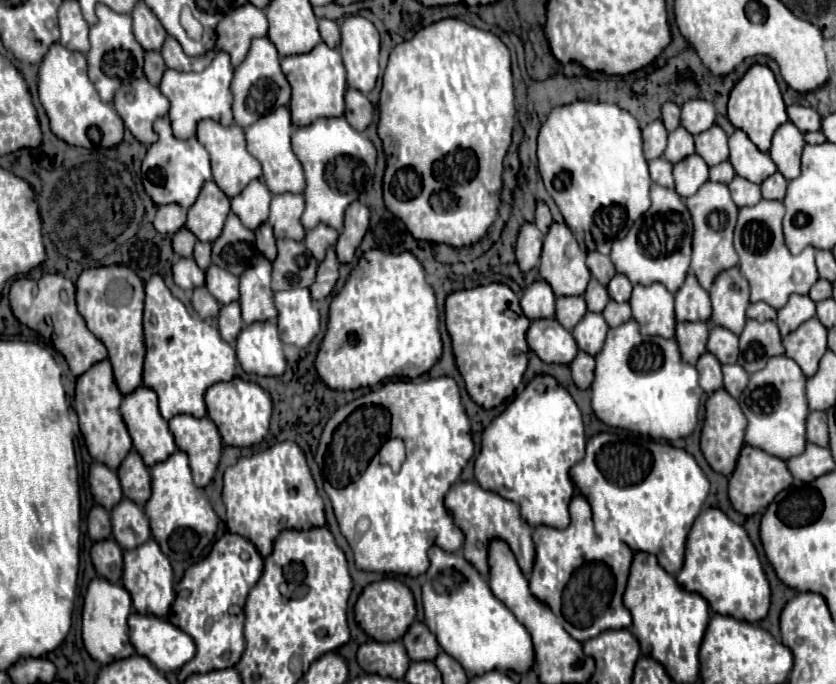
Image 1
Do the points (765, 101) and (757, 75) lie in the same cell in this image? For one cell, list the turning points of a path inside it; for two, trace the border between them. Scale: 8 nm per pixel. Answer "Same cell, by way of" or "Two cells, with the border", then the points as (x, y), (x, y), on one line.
Same cell, by way of (761, 88)

